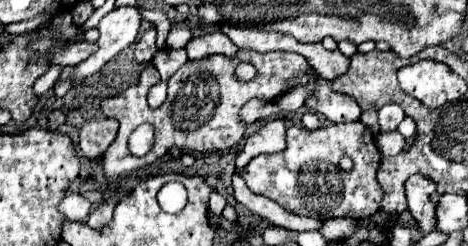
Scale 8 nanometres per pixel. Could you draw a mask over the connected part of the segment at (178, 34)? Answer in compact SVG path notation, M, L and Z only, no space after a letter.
M180 22L175 23L166 38L166 48L170 48L170 50L184 48L192 36L192 31L187 25L180 25Z

